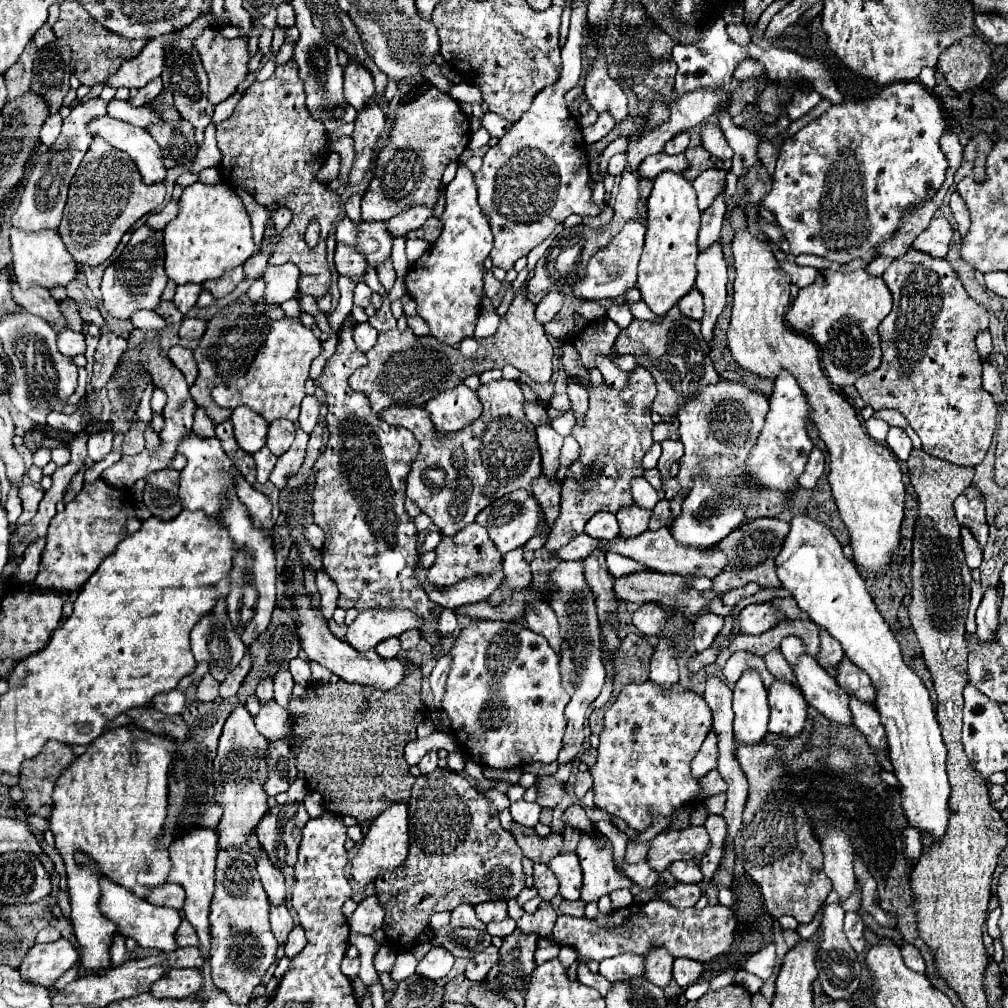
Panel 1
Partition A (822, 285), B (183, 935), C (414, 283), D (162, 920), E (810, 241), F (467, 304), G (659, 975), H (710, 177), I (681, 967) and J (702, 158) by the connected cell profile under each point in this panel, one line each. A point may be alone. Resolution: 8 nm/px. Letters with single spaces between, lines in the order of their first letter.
A
B
C F
D
E
G
H
I
J

